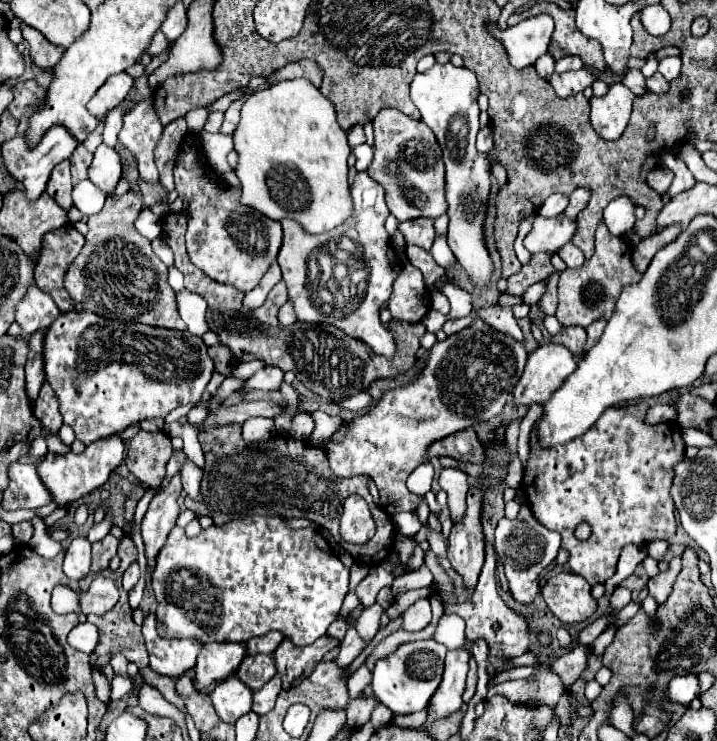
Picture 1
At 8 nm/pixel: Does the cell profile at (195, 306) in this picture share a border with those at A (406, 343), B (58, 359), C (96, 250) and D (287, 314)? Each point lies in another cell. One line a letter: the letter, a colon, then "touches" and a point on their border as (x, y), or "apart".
A: touches (206, 304)
B: touches (193, 333)
C: touches (178, 312)
D: apart

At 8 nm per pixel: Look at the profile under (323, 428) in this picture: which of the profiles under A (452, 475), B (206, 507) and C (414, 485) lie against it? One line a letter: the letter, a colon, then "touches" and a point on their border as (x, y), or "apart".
A: apart
B: touches (315, 447)
C: apart

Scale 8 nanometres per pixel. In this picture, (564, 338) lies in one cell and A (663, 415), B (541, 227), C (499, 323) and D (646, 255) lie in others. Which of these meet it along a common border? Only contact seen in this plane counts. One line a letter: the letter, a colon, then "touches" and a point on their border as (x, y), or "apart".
A: apart
B: apart
C: apart
D: apart

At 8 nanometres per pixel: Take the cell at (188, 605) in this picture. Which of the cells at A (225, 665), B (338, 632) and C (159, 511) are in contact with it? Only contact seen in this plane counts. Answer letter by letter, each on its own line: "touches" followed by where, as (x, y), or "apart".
A: touches (223, 642)
B: touches (329, 625)
C: touches (162, 548)

